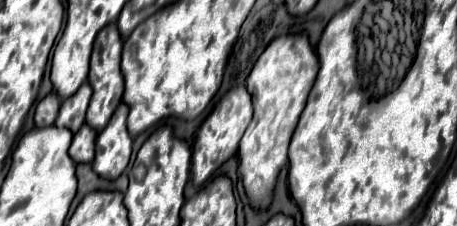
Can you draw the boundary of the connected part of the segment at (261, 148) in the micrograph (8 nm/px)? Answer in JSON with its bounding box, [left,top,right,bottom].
[238,35,318,209]

